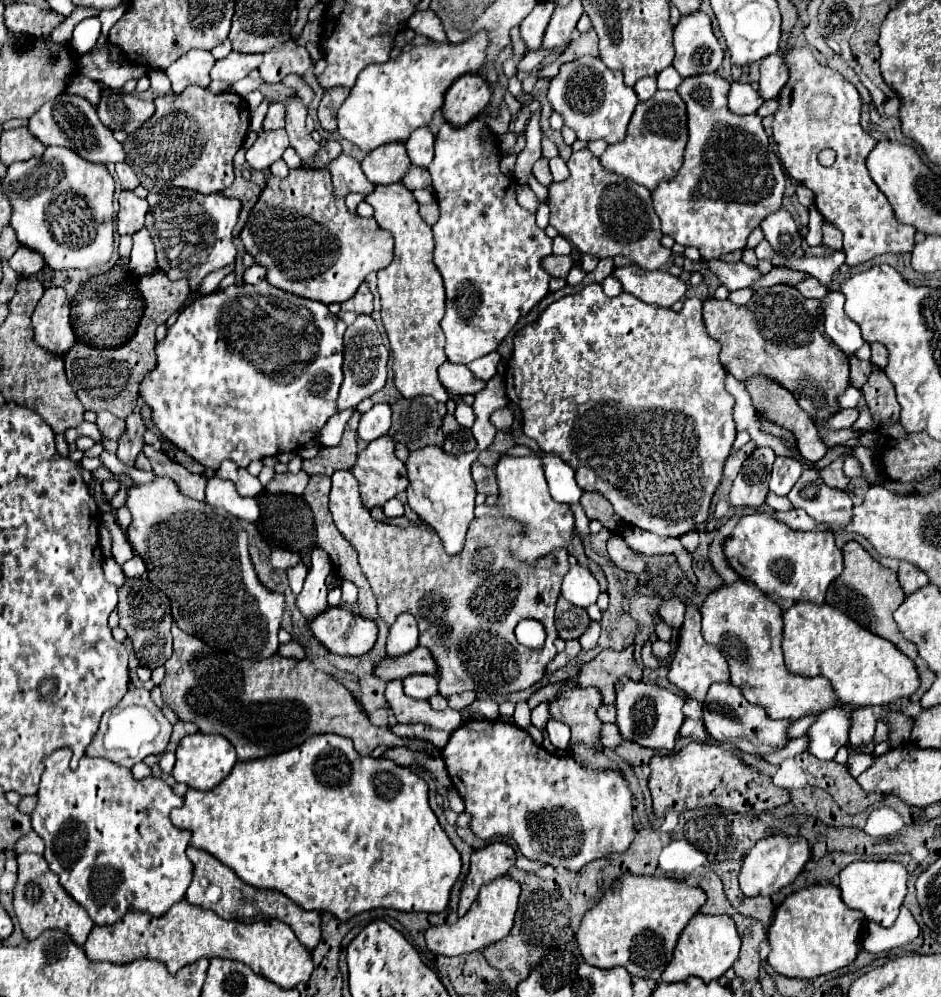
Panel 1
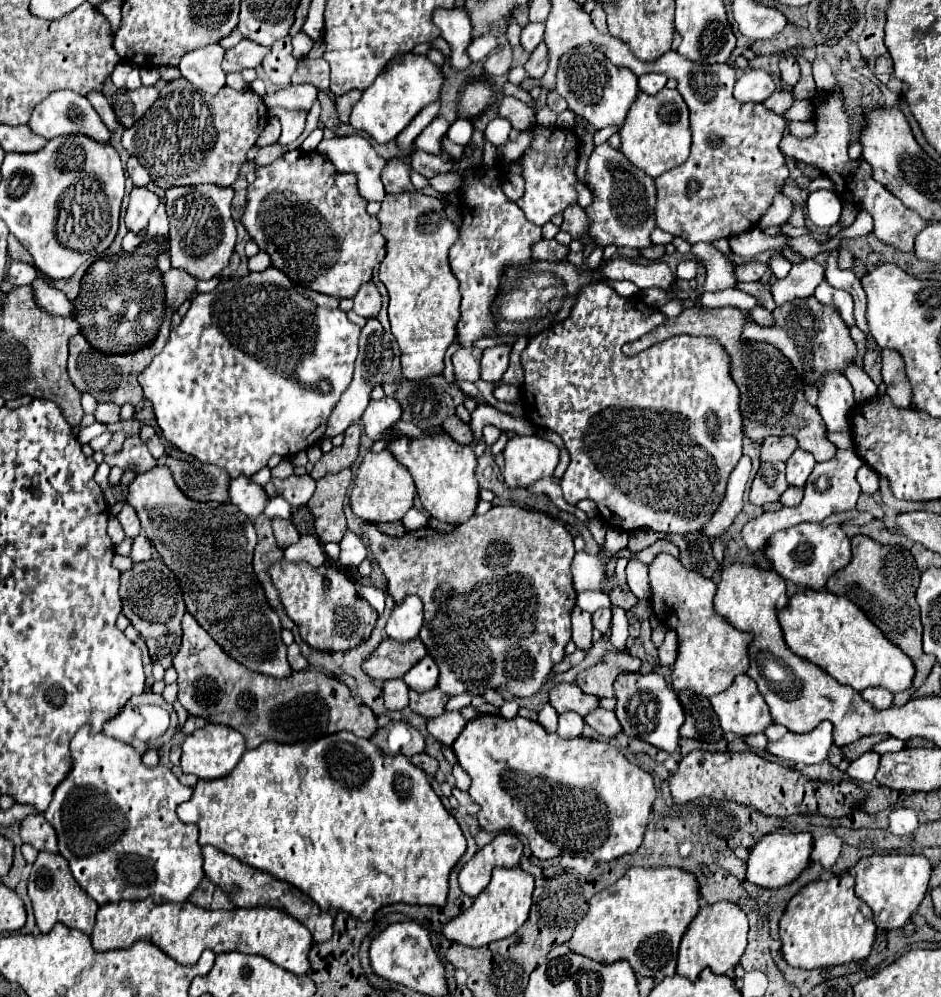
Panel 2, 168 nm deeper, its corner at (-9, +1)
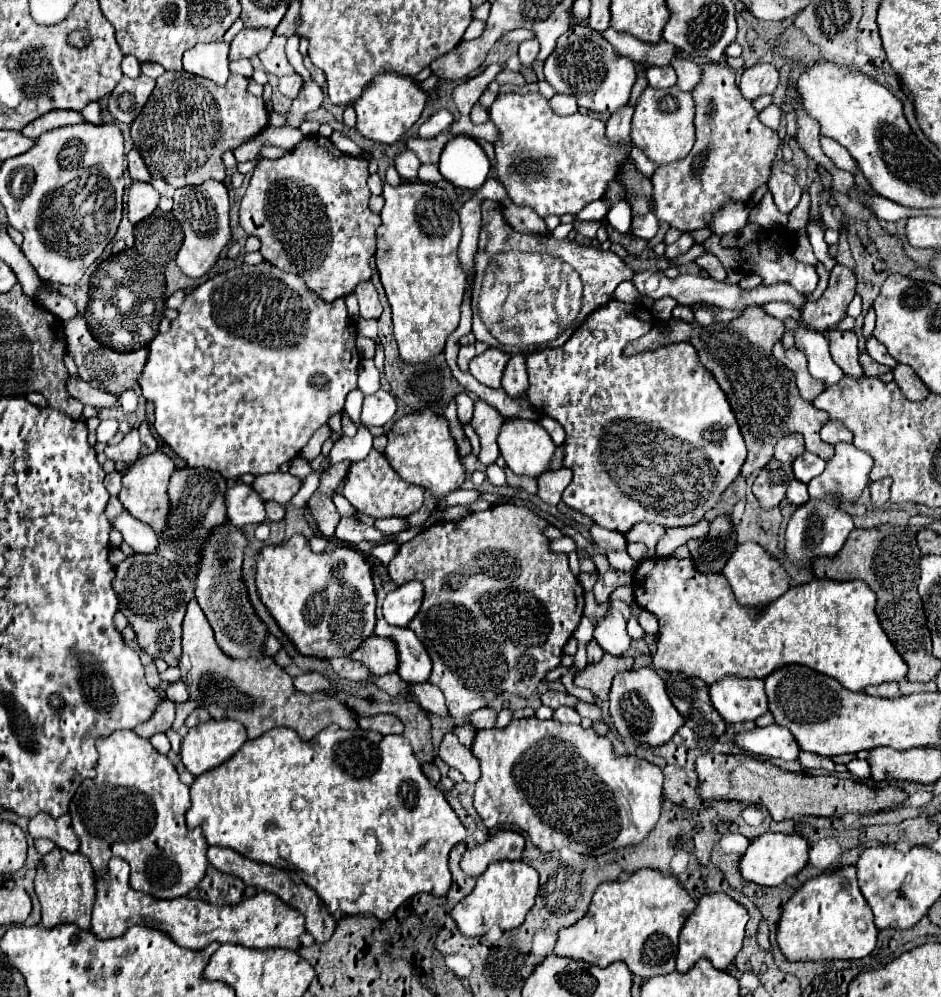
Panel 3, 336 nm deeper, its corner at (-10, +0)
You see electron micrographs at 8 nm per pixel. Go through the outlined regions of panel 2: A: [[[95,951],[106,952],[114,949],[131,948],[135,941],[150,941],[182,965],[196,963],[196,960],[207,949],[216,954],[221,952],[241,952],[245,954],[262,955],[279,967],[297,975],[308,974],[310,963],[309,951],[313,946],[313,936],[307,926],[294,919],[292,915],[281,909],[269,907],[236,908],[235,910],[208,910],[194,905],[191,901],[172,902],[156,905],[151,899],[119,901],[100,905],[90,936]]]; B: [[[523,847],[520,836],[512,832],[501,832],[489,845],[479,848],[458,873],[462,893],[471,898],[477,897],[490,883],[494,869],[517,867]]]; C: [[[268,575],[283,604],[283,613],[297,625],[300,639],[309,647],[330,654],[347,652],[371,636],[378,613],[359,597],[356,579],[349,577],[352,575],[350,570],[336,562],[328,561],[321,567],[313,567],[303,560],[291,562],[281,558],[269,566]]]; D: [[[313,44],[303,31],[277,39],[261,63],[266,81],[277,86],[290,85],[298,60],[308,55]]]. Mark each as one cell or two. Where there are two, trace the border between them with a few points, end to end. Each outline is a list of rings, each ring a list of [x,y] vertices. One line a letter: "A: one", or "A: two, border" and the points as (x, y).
A: one
B: one
C: one
D: two, border (292, 36), (291, 53), (297, 60)

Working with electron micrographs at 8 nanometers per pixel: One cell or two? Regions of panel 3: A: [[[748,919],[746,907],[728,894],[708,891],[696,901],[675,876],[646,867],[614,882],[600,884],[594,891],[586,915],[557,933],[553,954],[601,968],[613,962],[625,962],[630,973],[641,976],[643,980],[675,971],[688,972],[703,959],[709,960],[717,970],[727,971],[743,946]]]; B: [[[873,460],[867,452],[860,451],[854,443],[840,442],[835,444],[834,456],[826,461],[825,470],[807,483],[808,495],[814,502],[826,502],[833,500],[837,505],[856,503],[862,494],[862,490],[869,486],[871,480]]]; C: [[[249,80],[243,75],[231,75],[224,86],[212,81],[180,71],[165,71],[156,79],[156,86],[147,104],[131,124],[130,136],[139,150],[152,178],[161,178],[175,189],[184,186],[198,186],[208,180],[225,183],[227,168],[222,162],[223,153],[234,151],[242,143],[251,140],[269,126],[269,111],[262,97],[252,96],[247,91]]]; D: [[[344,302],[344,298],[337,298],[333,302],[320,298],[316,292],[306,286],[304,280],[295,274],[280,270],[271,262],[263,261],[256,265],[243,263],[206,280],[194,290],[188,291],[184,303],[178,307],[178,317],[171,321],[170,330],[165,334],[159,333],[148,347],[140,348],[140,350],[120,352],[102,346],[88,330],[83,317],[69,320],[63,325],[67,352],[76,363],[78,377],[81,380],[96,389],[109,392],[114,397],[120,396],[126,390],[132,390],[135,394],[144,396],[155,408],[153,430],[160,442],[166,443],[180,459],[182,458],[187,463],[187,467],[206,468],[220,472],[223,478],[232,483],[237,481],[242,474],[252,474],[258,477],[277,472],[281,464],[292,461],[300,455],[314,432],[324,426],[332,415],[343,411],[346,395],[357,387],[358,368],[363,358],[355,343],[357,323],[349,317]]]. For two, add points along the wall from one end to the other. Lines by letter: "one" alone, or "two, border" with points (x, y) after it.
A: two, border (697, 901), (693, 911), (679, 932), (678, 949), (675, 957), (676, 970)
B: one
C: one
D: two, border (147, 347), (147, 360), (137, 379), (141, 394)

